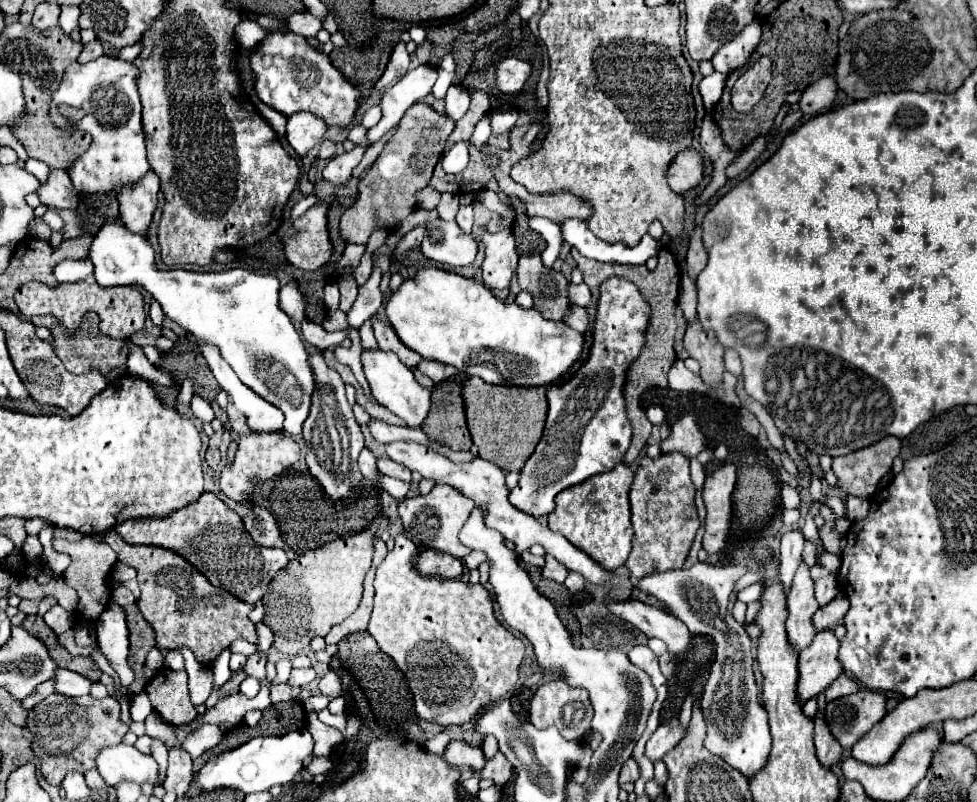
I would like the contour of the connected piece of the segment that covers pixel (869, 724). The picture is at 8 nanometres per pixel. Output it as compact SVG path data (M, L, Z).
M861 688L851 696L837 698L825 706L827 724L843 748L851 748L863 738L885 714L885 696Z

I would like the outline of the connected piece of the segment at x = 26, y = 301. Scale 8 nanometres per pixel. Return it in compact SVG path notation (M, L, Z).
M87 276L87 280L71 282L71 284L59 284L57 288L49 288L41 282L29 282L23 284L15 292L15 304L21 310L21 314L27 318L34 315L53 314L61 322L67 334L75 334L81 328L83 316L87 312L97 312L100 318L99 328L103 334L122 340L129 339L133 332L139 332L145 324L145 308L143 308L143 296L133 286L111 286L103 288L95 282L95 276Z

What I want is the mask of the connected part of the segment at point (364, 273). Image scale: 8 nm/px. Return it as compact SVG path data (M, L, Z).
M367 250L359 262L359 266L353 270L353 276L357 280L357 286L363 286L367 282L367 278L371 276L371 268L373 268L373 256L371 250Z

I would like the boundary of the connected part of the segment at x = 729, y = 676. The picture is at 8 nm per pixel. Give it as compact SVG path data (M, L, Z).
M697 562L687 570L669 570L663 574L647 576L639 582L639 590L653 594L665 602L667 608L689 628L691 634L707 634L717 644L717 656L711 666L709 680L703 692L703 714L707 736L703 746L721 756L729 766L739 770L751 780L761 768L765 768L771 752L771 734L767 724L767 712L759 698L759 688L753 676L751 640L745 628L727 614L729 594L735 590L737 580L749 570L748 565L713 566Z

